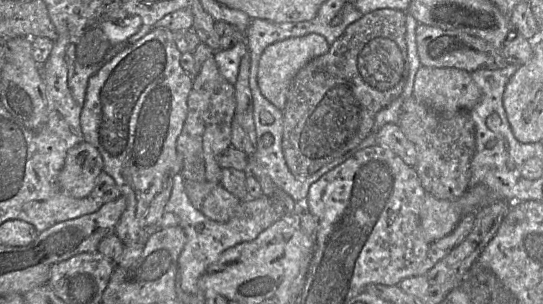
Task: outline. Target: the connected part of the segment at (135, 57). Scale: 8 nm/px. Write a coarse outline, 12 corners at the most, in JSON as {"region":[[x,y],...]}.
{"region":[[153,29],[90,78],[80,124],[140,225],[165,177],[194,78]]}

